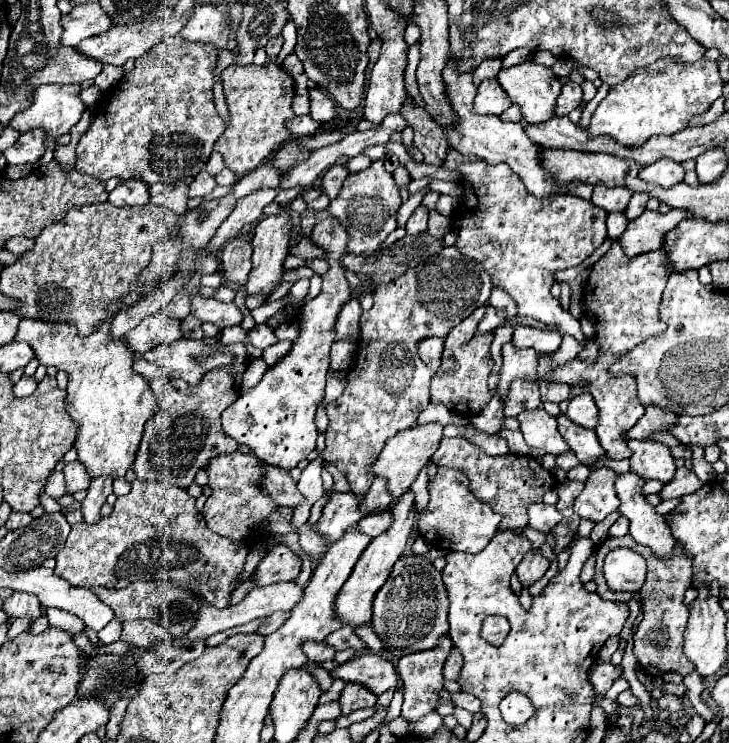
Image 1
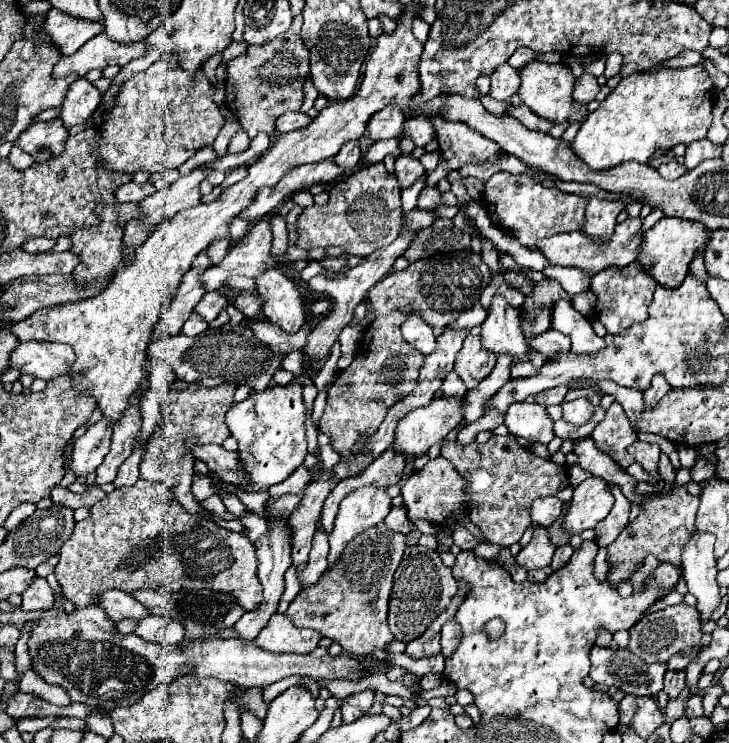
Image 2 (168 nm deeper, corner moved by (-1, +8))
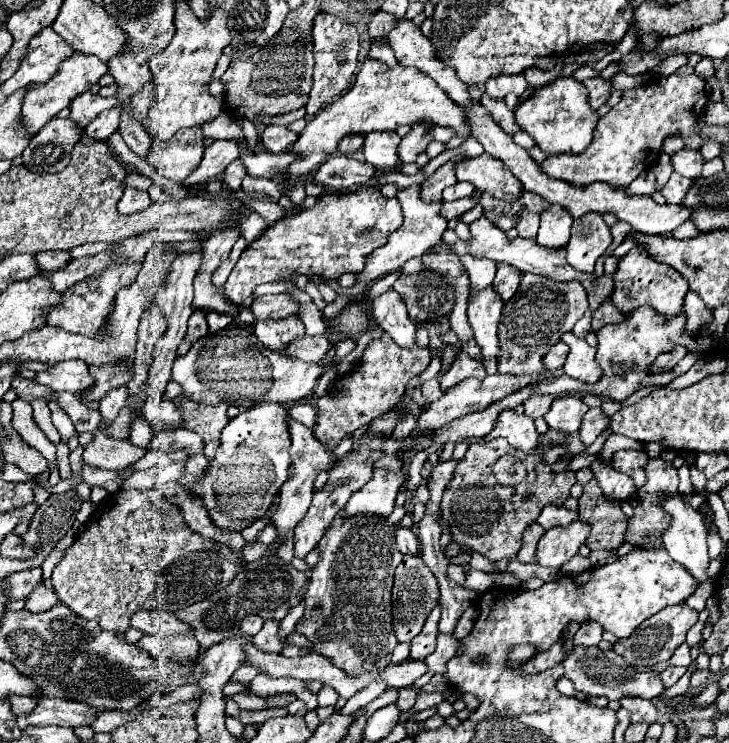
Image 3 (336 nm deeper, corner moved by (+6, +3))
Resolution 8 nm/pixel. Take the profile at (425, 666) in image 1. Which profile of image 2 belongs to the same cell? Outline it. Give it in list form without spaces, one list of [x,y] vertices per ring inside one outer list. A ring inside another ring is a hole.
[[[458,583],[458,595],[452,599],[448,609],[432,623],[432,627],[424,635],[420,635],[420,639],[414,639],[412,643],[406,645],[406,655],[410,655],[410,657],[432,657],[432,655],[440,653],[440,627],[444,627],[444,623],[454,617],[464,593],[466,593],[464,583]]]

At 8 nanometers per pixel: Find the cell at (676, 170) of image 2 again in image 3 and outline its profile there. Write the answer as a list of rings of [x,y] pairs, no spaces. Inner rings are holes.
[[[673,172],[671,178],[669,178],[669,182],[665,184],[665,188],[661,190],[661,194],[665,196],[665,200],[669,204],[681,204],[683,198],[685,198],[685,194],[687,194],[687,190],[689,190],[689,184],[693,184],[693,180],[683,178],[677,172]]]

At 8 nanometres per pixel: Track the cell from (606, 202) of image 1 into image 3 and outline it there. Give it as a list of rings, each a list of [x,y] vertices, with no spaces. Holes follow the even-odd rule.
[[[589,212],[581,218],[575,218],[571,240],[567,244],[567,262],[583,274],[593,274],[597,258],[609,248],[611,242],[613,238],[609,226],[601,214]]]

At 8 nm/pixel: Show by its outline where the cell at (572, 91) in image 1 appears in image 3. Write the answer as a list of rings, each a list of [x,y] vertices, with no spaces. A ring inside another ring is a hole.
[[[601,76],[587,78],[587,80],[583,80],[583,84],[585,84],[585,88],[589,90],[589,104],[591,104],[593,110],[601,108],[601,106],[609,100],[609,96],[611,96],[611,92],[613,92],[611,80],[605,80],[605,78],[601,78]]]

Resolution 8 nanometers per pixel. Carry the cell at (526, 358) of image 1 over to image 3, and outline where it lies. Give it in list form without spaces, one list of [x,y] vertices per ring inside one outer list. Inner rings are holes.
[[[493,286],[483,290],[471,290],[467,302],[467,318],[469,326],[473,328],[475,340],[483,352],[483,366],[487,374],[497,372],[497,354],[499,354],[499,340],[497,340],[497,326],[501,320],[503,300],[497,296]]]

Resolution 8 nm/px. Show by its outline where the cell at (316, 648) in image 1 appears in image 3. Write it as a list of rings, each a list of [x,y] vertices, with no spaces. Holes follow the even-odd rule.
[[[265,620],[261,632],[257,636],[253,636],[253,644],[263,652],[281,652],[283,644],[277,638],[277,632],[279,632],[279,622]]]

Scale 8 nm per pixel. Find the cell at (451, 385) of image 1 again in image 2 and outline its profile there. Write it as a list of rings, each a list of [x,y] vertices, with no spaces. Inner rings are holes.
[[[468,335],[464,339],[462,351],[456,355],[454,369],[464,381],[464,385],[468,389],[474,389],[482,379],[488,377],[488,373],[494,369],[494,363],[496,363],[496,353],[484,351],[480,337]]]

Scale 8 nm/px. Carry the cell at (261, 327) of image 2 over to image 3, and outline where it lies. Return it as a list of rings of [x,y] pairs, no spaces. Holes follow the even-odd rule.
[[[305,336],[301,340],[295,340],[287,348],[287,354],[305,362],[319,362],[329,348],[331,342],[325,336]]]

